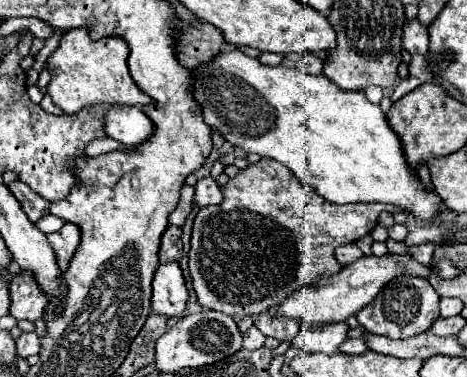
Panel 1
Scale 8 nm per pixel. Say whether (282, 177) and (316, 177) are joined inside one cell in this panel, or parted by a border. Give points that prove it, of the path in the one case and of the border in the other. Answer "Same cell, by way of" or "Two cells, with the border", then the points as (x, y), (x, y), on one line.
Two cells, with the border (262, 158), (270, 157), (275, 159), (275, 161), (279, 161), (279, 163), (293, 171), (306, 186), (312, 187), (322, 198), (335, 205), (365, 203)

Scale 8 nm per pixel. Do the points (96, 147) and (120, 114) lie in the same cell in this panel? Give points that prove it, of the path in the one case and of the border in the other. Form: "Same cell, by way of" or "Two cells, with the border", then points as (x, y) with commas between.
Two cells, with the border (108, 136), (111, 139), (115, 139), (127, 146), (131, 146), (132, 148), (134, 148)

